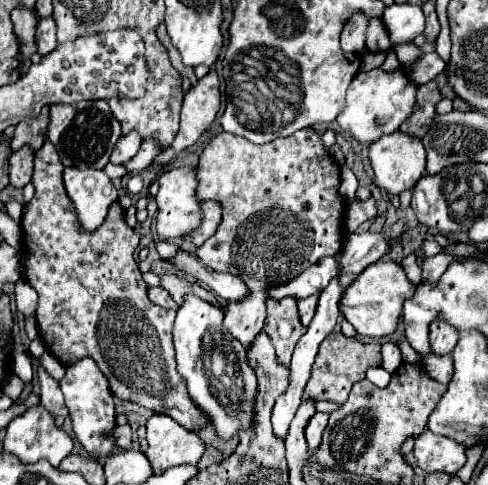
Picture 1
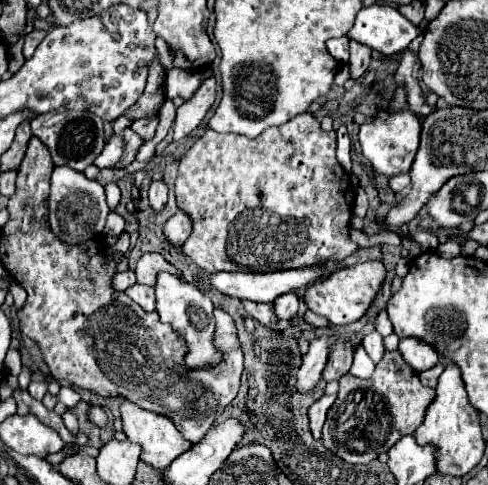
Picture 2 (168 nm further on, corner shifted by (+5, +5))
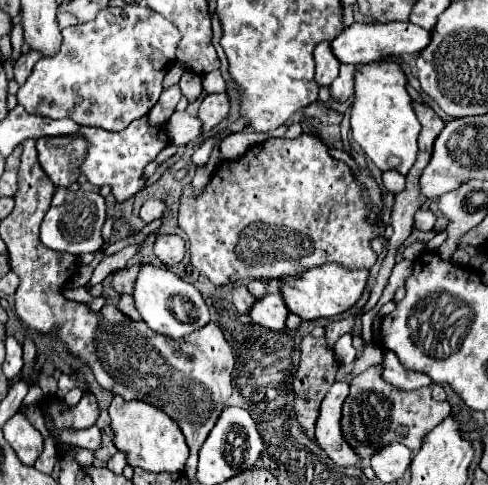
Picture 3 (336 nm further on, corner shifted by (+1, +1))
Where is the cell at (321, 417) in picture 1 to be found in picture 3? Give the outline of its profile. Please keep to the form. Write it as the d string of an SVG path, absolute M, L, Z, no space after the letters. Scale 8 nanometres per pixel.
M337 380L329 394L323 398L317 426L315 426L315 438L317 444L329 454L329 458L337 466L363 466L363 460L349 448L349 444L341 436L341 404L349 394L349 384L343 380Z

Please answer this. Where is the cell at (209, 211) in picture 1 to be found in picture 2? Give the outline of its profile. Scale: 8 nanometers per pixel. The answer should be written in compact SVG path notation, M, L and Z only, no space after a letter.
M181 210L173 218L169 218L163 226L163 234L171 246L181 246L189 238L189 230L191 230L189 216Z

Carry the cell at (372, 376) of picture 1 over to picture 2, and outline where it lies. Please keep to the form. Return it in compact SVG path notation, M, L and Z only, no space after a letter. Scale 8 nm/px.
M357 346L355 356L353 356L353 366L351 366L351 374L359 376L359 378L369 378L371 370L373 370L373 360L367 356L367 352L363 350L363 346Z

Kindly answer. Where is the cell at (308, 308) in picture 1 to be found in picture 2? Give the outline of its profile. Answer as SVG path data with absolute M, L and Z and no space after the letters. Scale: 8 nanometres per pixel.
M281 294L279 298L275 298L273 302L273 308L275 308L275 314L277 318L283 318L283 320L291 320L297 316L297 306L299 306L299 298L295 294Z

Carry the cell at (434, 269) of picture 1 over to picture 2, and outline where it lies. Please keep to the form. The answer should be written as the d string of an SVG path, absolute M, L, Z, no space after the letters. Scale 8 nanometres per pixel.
M449 240L449 242L445 242L437 248L437 254L443 256L443 258L455 258L455 256L459 256L459 244Z

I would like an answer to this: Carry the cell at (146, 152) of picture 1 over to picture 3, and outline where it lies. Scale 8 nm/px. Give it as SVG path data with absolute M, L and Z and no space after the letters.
M177 84L171 86L169 90L163 90L161 98L157 100L157 104L155 104L155 106L151 108L151 112L147 114L149 124L151 124L151 126L163 126L163 124L167 124L167 120L169 120L171 114L175 112L175 106L177 106L179 98L181 98L181 90L179 90Z

